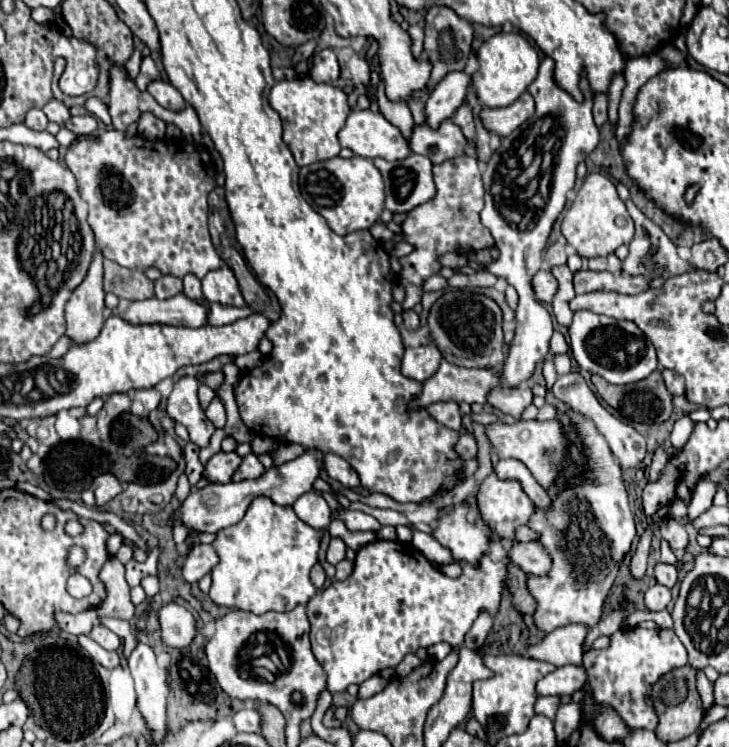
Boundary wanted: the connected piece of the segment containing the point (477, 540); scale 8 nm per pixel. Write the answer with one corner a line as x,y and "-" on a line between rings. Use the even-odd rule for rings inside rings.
462,501
452,505
452,509
438,517
438,525
432,533
432,537
446,549
452,551
452,557
456,561
464,561
468,565
478,567
478,559
482,559
492,543
492,529
484,525
484,519
480,513
476,513
474,521
466,519
466,513
476,503

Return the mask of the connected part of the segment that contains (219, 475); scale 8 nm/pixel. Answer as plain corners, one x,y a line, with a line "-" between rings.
220,451
216,453
208,465
206,465
206,477
212,481
212,483
228,483
234,475
234,471
238,469
242,457
238,453
226,453
226,451

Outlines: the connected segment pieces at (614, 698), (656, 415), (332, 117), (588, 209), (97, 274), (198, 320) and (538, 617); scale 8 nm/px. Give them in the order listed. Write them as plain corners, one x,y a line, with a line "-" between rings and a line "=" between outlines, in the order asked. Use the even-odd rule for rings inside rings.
626,627
616,631
610,637
610,645
606,649
590,649
584,653
584,667
588,671
588,683
592,685
592,701
596,705
610,705
616,713
620,713
620,717
624,717
624,723
628,725
628,729
648,729
648,731
656,731
658,725
658,717
656,717
656,709
652,709
652,705
648,703
648,693
652,691
652,685
668,671
676,669
676,667
684,667
688,663
686,659
686,649
680,643
680,639
676,637
676,633
672,629
640,629
640,627
=
654,371
652,375
648,375
646,379
642,379
638,383
630,383
630,385
622,385
622,387
604,381
604,377
600,377
600,375
592,375
592,383
594,383
598,395
626,419
632,419
636,423
664,423
672,415
672,395
668,393
664,379
660,377
660,371
=
302,75
294,81
278,81
270,91
270,105
282,117
284,141
300,167
332,159
340,153
338,131
344,127
350,113
348,95
342,89
328,83
316,83
310,75
=
590,173
584,179
584,185
576,193
574,203
564,215
562,221
562,235
566,237
568,245
580,253
584,259
598,257
598,255
610,255
616,251
620,245
628,245
634,237
634,221
626,211
624,201
618,197
614,183
600,175
600,173
=
96,251
86,279
74,289
66,305
66,335
74,345
84,345
100,335
104,325
102,255
=
184,293
170,299
144,299
134,301
126,313
120,313
130,323
162,323
162,325
184,325
200,327
208,325
208,309
204,303
186,297
=
576,411
570,413
570,419
576,427
576,433
584,441
588,471
580,481
570,483
558,495
552,511
546,513
536,509
528,523
528,527
540,533
538,541
550,551
554,563
546,577
528,575
528,589
538,601
534,621
538,629
546,633
568,623
584,623
592,627
600,621
604,599
614,583
624,555
630,551
632,539
636,537
628,497
620,479
620,467
614,463
608,443
590,419
582,417
-
592,541
598,541
602,543
602,547
608,547
610,559
588,555
588,543

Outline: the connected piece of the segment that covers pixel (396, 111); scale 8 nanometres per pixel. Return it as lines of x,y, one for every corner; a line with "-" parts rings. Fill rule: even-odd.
382,81
378,83
378,105
380,105
380,113
382,113
392,125
396,125
396,127
402,131
402,135
408,139
408,135
410,135
410,131
412,131
412,127
414,127
412,113
410,113
410,109
408,109
406,103
392,103
392,101
386,99

